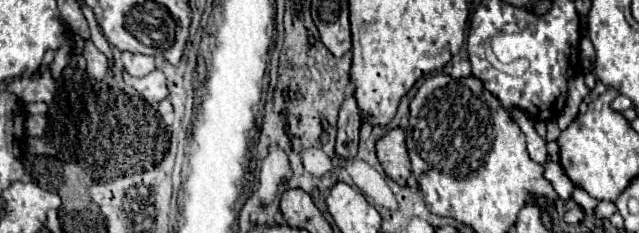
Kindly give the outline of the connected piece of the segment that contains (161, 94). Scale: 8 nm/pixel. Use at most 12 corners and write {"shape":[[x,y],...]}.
{"shape":[[126,71],[123,79],[148,103],[168,97],[166,77],[152,71],[135,78]]}

